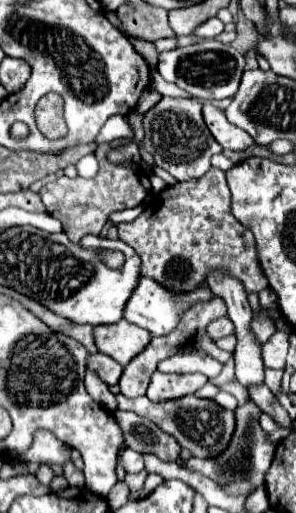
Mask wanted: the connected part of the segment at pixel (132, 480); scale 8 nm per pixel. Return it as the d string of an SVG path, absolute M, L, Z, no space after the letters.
M142 470L142 472L138 472L138 474L126 474L124 476L124 482L128 484L128 488L132 490L132 492L136 492L136 490L140 490L142 486L144 486L144 478L146 478L146 470Z

